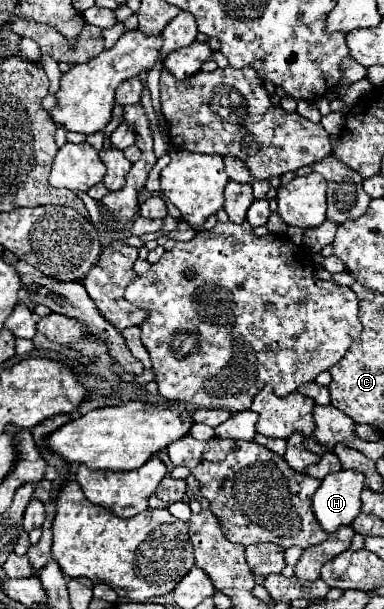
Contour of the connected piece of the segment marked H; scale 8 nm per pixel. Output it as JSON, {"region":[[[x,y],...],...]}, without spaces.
{"region":[[[338,470],[322,480],[312,498],[312,510],[324,532],[332,534],[342,524],[354,522],[360,514],[362,488],[364,476],[356,470]]]}

